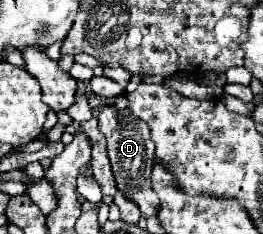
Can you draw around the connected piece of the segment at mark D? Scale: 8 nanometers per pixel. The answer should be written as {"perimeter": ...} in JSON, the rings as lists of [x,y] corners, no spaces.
{"perimeter":[[[113,106],[103,108],[99,112],[97,120],[99,120],[99,130],[107,138],[109,160],[111,160],[111,168],[113,168],[113,176],[115,176],[119,192],[127,200],[131,200],[139,206],[141,216],[145,216],[145,218],[155,216],[159,210],[159,198],[151,188],[151,170],[153,170],[151,156],[155,154],[155,148],[153,148],[153,142],[149,138],[149,126],[143,120],[129,114],[127,108],[117,110]]]}

